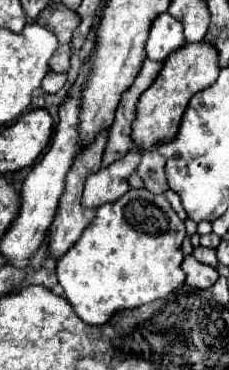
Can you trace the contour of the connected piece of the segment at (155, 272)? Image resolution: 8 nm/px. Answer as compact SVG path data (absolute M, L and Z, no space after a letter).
M146 188L128 190L116 202L102 204L96 216L56 268L66 300L86 324L108 324L116 312L166 298L184 284L186 276L180 268L184 222L180 228L178 214L162 194L152 194Z

